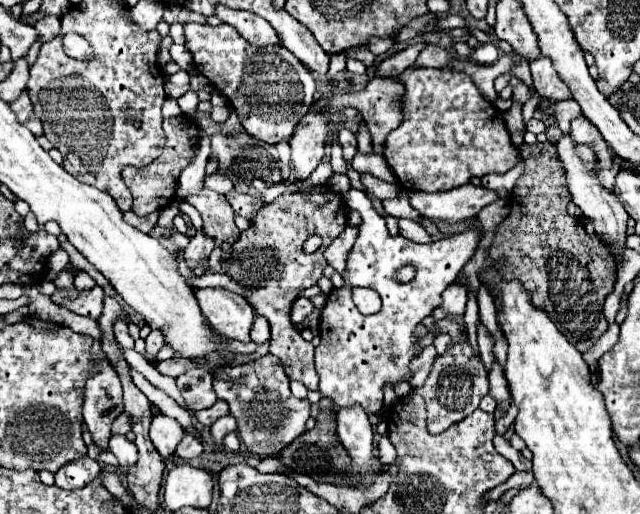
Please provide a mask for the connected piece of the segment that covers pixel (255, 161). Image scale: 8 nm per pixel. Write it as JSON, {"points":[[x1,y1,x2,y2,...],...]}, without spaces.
{"points":[[238,131,234,135,224,135,224,133,212,133,210,135,210,147,212,155,218,161,218,171,226,173,234,181,234,185,242,183,248,179,262,179,262,181,282,181,280,169,278,169,278,153,274,145,266,145,264,141,258,141,256,137,250,137,246,131]]}

